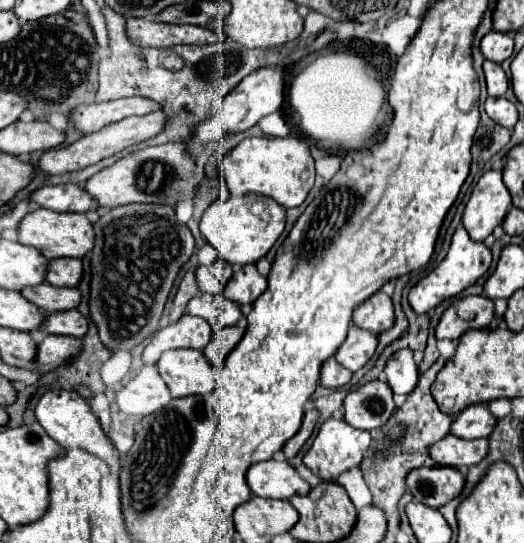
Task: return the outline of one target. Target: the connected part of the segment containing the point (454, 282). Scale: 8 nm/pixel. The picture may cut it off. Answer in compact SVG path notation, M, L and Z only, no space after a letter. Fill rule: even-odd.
M457 227L447 251L447 257L425 277L421 279L411 291L409 291L409 305L415 313L427 313L429 309L435 309L443 299L459 295L463 289L471 287L483 273L487 273L491 265L491 251L485 243L475 243L469 239L467 231L463 227Z

